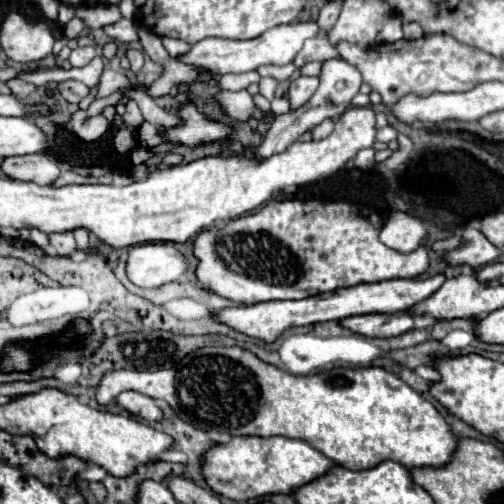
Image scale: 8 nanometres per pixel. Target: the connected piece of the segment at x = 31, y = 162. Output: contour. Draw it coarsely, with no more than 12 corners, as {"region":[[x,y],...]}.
{"region":[[47,154],[11,156],[3,172],[13,180],[53,184],[59,166]]}

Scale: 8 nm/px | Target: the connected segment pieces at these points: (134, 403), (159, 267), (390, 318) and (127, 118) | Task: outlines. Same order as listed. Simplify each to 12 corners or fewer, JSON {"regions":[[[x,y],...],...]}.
{"regions":[[[133,390],[121,392],[117,404],[147,422],[161,422],[155,400]],[[171,242],[129,250],[127,276],[141,288],[177,282],[185,256]],[[409,312],[361,314],[341,326],[367,338],[415,328]],[[127,100],[123,122],[141,126],[143,116],[133,100]]]}

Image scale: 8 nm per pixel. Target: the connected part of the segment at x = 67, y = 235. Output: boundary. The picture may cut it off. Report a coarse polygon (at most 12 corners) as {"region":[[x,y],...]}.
{"region":[[71,232],[49,234],[49,244],[59,256],[75,252]]}

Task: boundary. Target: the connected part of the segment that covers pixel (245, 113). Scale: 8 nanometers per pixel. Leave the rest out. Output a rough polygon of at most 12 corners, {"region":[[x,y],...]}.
{"region":[[247,90],[217,94],[223,110],[239,122],[249,116],[261,118],[265,112],[257,110]]}

